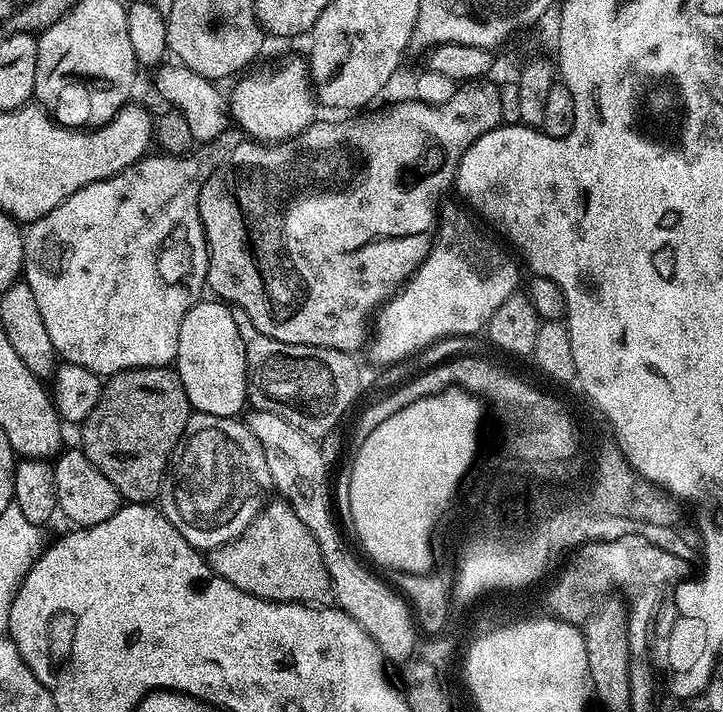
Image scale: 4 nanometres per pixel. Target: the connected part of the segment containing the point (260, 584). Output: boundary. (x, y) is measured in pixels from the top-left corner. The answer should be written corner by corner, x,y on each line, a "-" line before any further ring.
280,498
266,505
260,513
257,511
238,539
211,549
210,563
215,575
263,600
309,606
328,606
334,600
330,574
314,534
302,526
302,518

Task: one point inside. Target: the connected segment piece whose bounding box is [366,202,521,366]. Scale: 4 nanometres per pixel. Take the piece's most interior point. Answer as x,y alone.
454,290

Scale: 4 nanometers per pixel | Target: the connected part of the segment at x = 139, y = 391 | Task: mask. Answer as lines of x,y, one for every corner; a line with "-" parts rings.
171,367
127,368
107,377
98,406
79,429
79,443
88,461
114,482
125,501
146,504
159,497
172,453
193,411
182,378

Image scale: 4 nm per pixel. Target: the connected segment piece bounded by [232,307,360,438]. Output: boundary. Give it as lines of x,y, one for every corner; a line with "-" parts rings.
233,307
232,313
234,322
238,322
238,334
242,334
246,346
247,403
255,411
286,418
290,426
302,430
308,436
321,438
326,435
360,396
357,357
353,353
333,348
278,342
259,332
254,322
250,322
250,314
246,314
246,310

